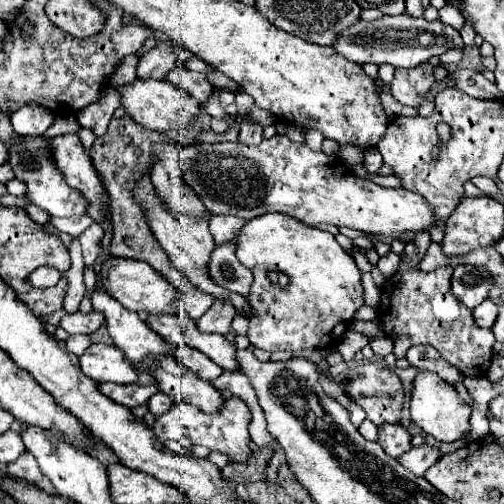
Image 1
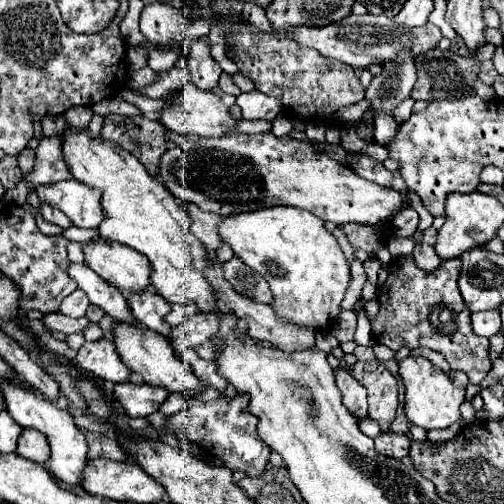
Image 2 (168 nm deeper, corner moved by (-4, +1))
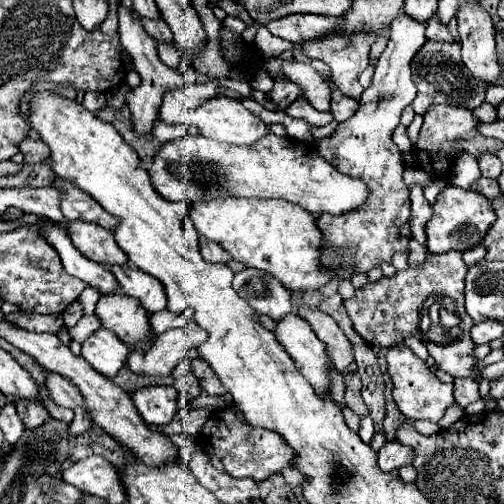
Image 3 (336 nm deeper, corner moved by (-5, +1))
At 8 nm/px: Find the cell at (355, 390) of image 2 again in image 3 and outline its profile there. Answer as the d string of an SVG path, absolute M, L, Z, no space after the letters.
M364 417L364 419L360 419L360 439L364 441L364 443L369 444L370 439L372 439L372 435L374 435L374 425L372 425L372 417Z

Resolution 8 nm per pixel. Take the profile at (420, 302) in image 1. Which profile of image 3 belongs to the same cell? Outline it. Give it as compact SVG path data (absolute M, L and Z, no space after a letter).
M448 251L442 255L428 255L426 263L418 269L406 269L398 271L394 277L382 277L378 283L368 283L364 289L358 289L352 299L348 299L346 311L354 323L354 329L370 343L380 347L392 347L402 343L406 337L418 337L426 347L430 357L436 361L438 369L450 373L452 377L472 377L480 379L480 373L474 371L474 365L478 363L472 355L474 341L470 339L470 327L474 321L468 317L464 309L464 277L468 267L462 261L460 251Z

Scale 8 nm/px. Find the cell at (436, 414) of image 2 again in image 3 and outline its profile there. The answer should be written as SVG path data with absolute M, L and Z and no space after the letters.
M394 345L388 349L386 353L386 361L388 361L388 373L392 377L392 397L396 401L396 407L400 409L400 413L406 419L426 419L432 423L438 423L446 409L454 403L454 387L452 383L442 383L426 365L426 361L422 361L420 357L416 357L410 347L406 345Z

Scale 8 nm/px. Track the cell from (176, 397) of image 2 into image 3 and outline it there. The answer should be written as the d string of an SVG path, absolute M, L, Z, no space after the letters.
M190 369L178 373L174 387L176 387L178 393L180 393L180 407L182 407L182 409L186 409L186 407L188 407L188 401L196 399L196 397L200 395L200 391L202 391L200 385L198 385L198 381L196 381L196 375L194 375Z

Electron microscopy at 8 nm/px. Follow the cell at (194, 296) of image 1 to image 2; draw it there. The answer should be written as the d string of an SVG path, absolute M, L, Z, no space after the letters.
M175 303L173 309L171 309L171 313L167 315L167 321L169 321L169 325L181 325L187 317L191 317L195 313L199 313L199 309L197 309L195 303L183 303L183 305L181 303Z

